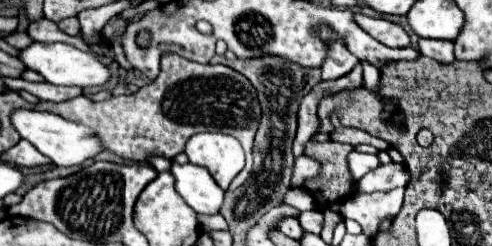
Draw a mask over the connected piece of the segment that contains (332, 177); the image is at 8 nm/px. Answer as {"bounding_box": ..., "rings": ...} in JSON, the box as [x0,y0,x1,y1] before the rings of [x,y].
{"bounding_box":[304,142,354,200],"rings":[[[308,142],[304,154],[316,158],[322,162],[322,172],[318,178],[306,182],[306,188],[312,194],[322,194],[324,200],[344,200],[348,192],[352,192],[354,180],[350,180],[350,174],[346,170],[346,154],[352,150],[348,144],[340,142]]]}

